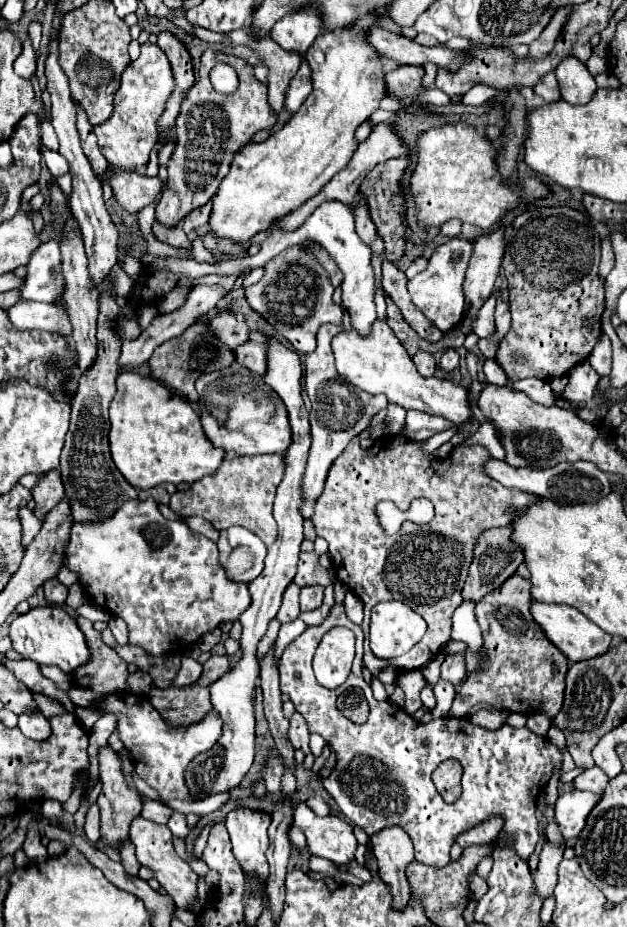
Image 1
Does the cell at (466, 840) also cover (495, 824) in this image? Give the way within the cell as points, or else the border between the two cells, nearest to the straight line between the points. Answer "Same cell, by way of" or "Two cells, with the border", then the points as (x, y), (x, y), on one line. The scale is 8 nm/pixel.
Same cell, by way of (485, 837)

